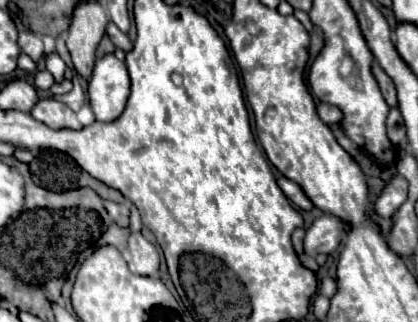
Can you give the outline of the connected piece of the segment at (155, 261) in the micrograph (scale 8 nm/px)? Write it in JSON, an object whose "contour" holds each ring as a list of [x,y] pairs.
{"contour":[[[141,232],[129,236],[129,270],[139,276],[157,276],[159,274],[159,252],[157,248],[143,238]]]}

